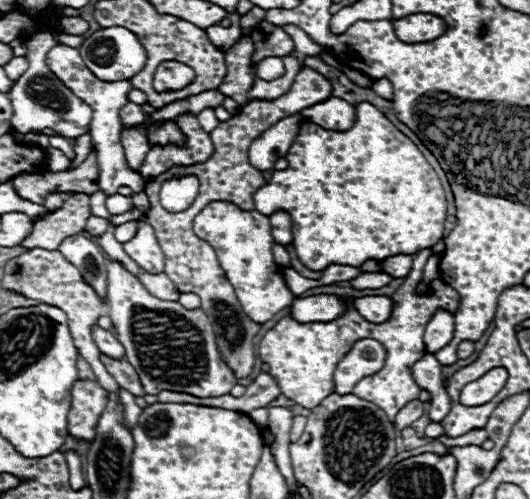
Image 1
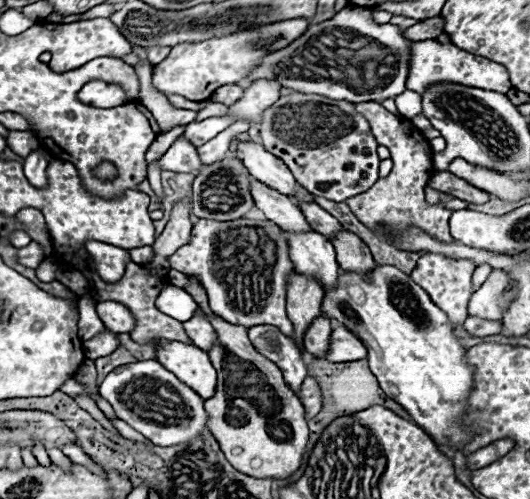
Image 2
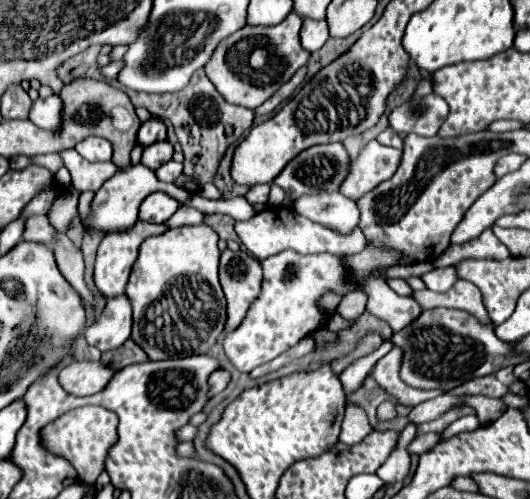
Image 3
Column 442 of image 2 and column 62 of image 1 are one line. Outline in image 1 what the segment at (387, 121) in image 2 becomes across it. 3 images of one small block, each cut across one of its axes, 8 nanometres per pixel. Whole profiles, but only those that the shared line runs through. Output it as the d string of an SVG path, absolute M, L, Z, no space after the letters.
M72 194L66 204L52 212L52 218L44 218L44 222L36 222L32 226L32 234L24 248L44 248L58 250L64 238L76 234L86 226L90 218L90 196L88 194Z

